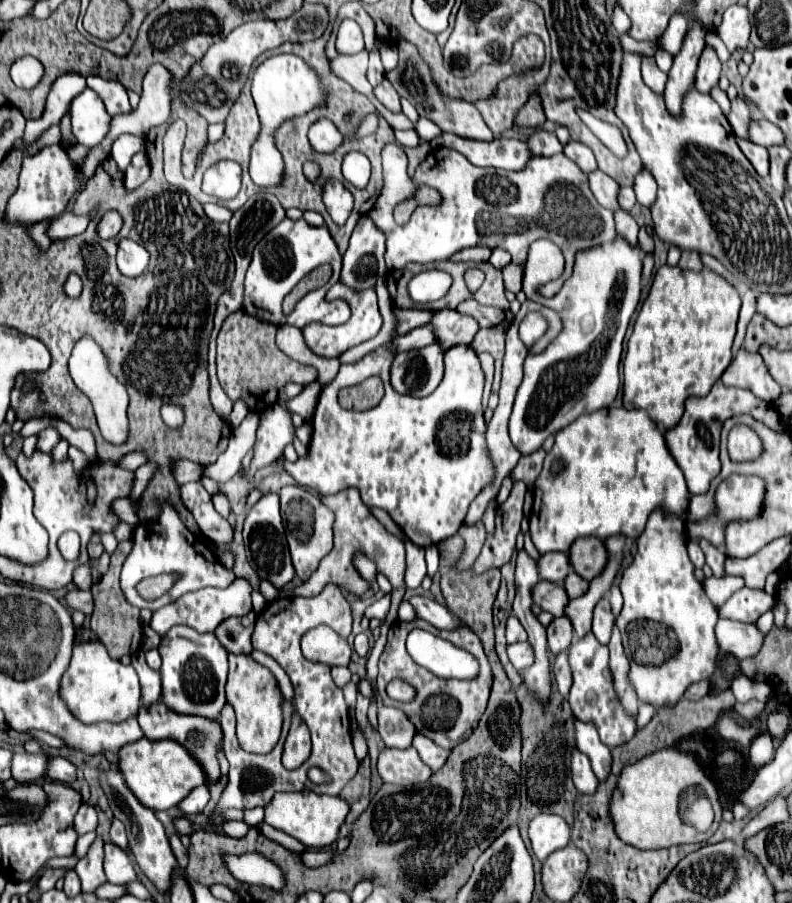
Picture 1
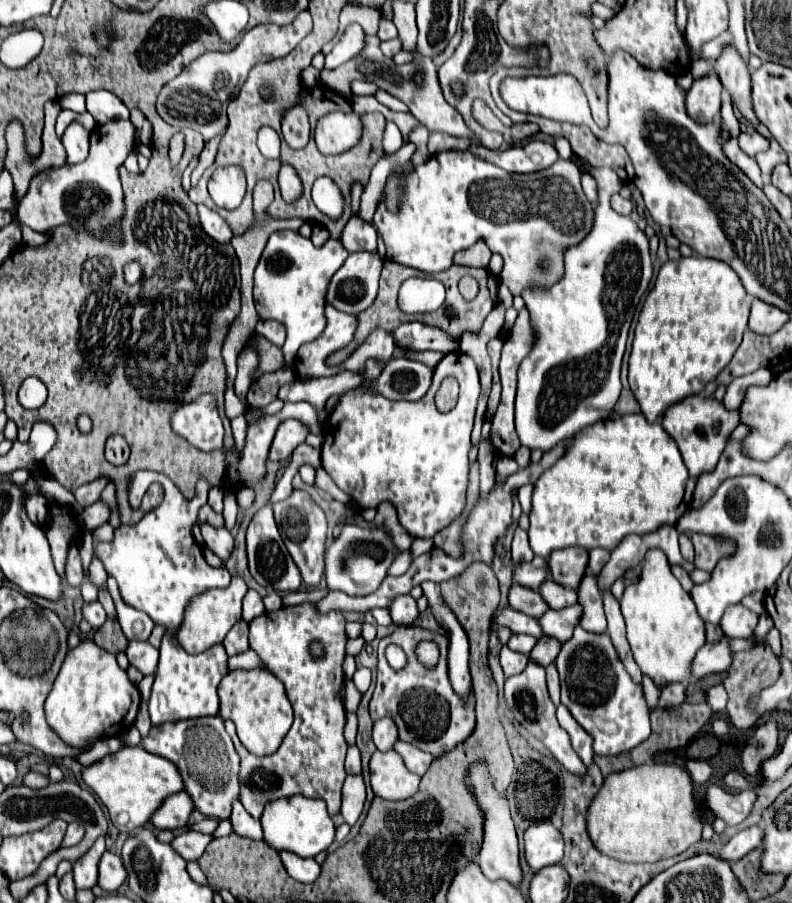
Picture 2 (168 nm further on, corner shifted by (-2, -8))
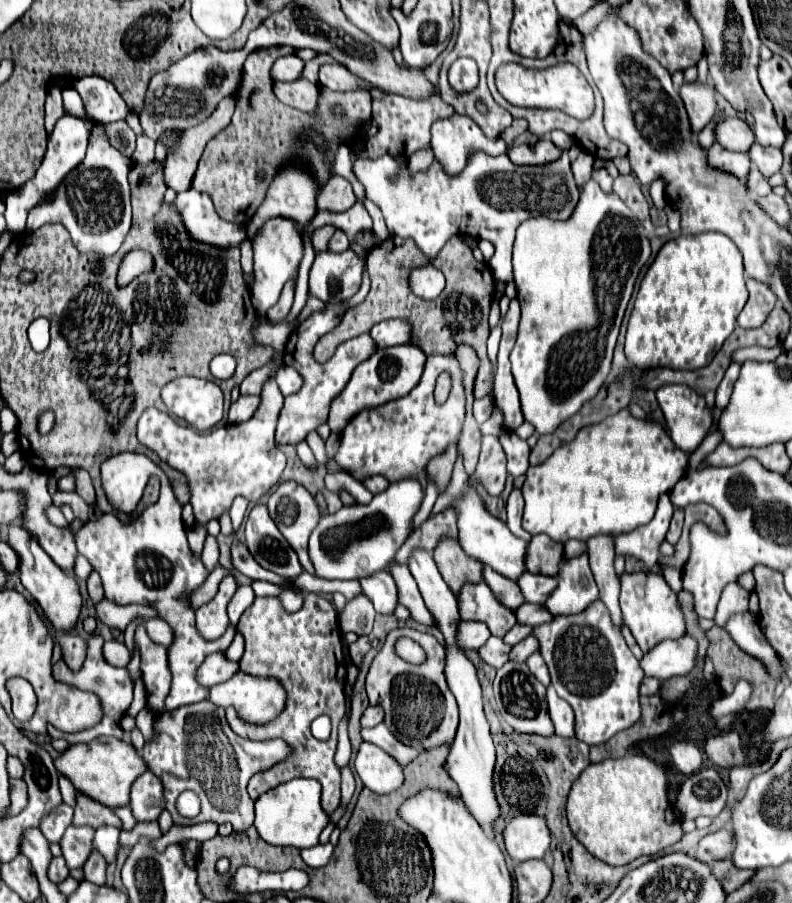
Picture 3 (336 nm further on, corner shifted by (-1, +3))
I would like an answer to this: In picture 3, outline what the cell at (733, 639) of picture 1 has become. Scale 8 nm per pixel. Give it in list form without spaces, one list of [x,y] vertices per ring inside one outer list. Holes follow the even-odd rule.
[[[684,636],[680,640],[662,640],[660,644],[656,644],[656,648],[652,648],[652,652],[646,652],[640,660],[640,668],[644,670],[644,674],[648,678],[656,678],[656,680],[684,676],[694,666],[696,666],[696,640],[692,640],[690,636]]]

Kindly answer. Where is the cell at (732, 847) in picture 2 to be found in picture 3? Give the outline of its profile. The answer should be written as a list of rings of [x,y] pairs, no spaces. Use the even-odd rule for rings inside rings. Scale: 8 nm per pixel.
[[[722,828],[714,834],[706,834],[700,842],[696,852],[692,854],[696,860],[710,864],[716,860],[724,860],[728,858],[728,854],[732,852],[732,830]]]

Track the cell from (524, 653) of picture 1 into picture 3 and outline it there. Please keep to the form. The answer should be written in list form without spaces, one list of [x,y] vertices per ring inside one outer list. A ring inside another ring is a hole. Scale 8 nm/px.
[[[490,636],[488,642],[478,648],[478,656],[494,668],[500,668],[508,662],[508,652],[510,652],[510,646],[504,644],[504,640],[496,636]]]

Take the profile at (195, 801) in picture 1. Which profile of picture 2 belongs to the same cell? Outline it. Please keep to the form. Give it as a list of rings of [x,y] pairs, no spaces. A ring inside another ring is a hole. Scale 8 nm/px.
[[[181,791],[165,799],[165,803],[151,817],[151,823],[159,829],[181,829],[189,823],[193,811],[195,807],[191,797],[185,791]]]

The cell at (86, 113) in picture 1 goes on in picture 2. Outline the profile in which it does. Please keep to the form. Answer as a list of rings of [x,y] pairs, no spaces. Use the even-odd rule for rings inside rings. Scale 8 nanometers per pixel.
[[[73,121],[65,135],[63,135],[63,145],[65,145],[65,151],[67,151],[67,163],[75,165],[75,163],[81,163],[85,161],[87,153],[89,153],[89,135],[91,131],[87,131],[79,121]]]

